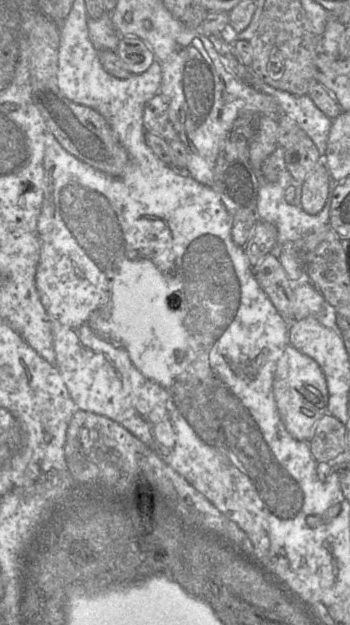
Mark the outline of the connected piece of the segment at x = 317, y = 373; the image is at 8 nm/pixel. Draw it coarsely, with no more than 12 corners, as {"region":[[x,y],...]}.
{"region":[[288,344],[273,395],[286,430],[309,443],[328,413],[318,363]]}

